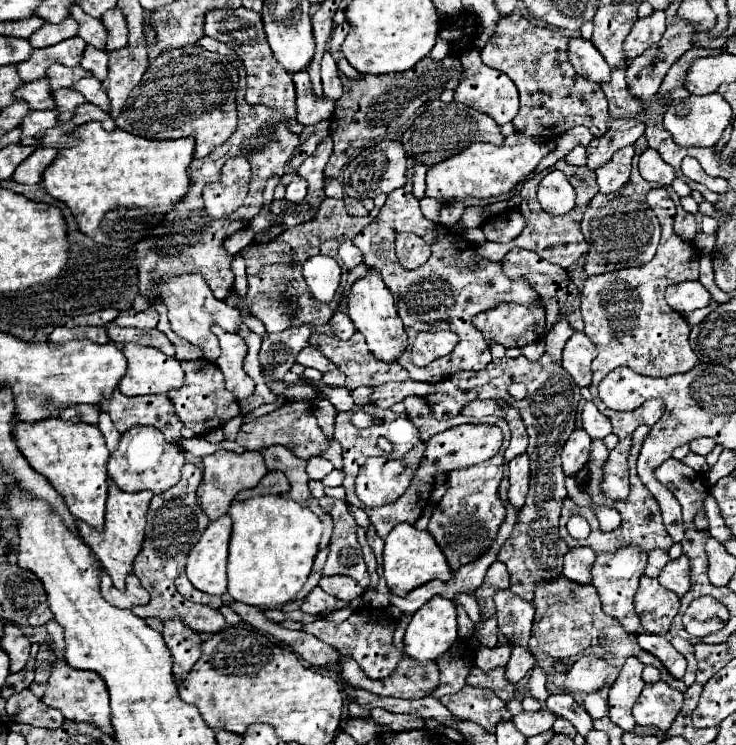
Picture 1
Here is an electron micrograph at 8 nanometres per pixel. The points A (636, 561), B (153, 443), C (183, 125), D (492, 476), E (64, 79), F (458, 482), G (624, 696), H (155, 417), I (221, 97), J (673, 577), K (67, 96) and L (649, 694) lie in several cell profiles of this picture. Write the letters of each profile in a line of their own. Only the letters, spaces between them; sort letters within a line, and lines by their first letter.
A
B
C I
D F
E
G
H
J
K
L

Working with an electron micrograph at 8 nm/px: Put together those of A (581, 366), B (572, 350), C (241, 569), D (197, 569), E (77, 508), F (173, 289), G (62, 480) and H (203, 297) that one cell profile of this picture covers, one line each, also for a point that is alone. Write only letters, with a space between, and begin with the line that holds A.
A B
C
D
E G
F H

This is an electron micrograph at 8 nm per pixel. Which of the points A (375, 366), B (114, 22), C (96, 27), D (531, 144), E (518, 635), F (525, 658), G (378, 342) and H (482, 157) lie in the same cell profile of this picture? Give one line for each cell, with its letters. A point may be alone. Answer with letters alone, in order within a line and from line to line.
A
B
C
D H
E
F
G

